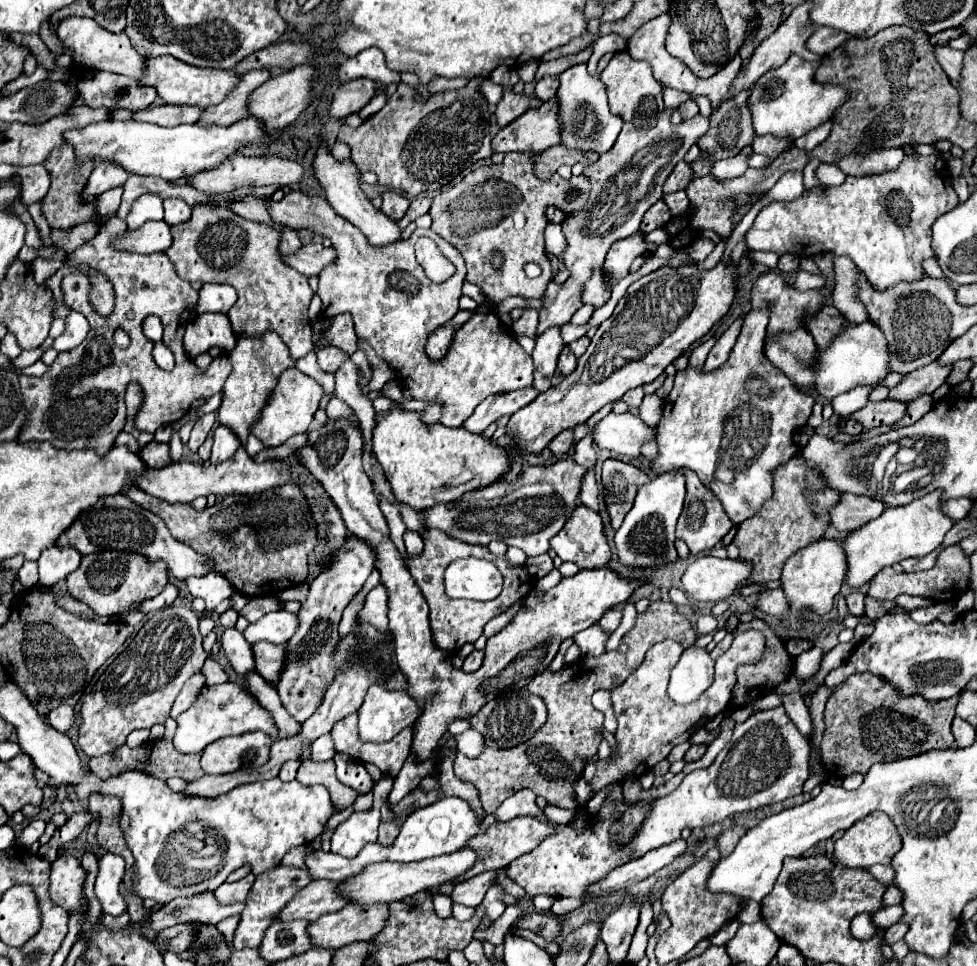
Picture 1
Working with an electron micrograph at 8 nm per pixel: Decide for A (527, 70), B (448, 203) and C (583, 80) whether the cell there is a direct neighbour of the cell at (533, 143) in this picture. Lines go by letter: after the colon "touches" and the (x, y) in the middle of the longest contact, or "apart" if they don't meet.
A: apart
B: touches (523, 152)
C: touches (559, 118)

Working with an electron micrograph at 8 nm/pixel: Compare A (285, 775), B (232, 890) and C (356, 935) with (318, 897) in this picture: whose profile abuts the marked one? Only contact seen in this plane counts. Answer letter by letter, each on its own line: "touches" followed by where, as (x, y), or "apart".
A: apart
B: apart
C: touches (328, 913)

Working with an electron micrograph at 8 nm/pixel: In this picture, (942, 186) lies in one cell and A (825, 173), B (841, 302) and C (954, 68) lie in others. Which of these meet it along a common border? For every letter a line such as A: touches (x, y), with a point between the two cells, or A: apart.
A: touches (833, 185)
B: touches (849, 258)
C: apart

